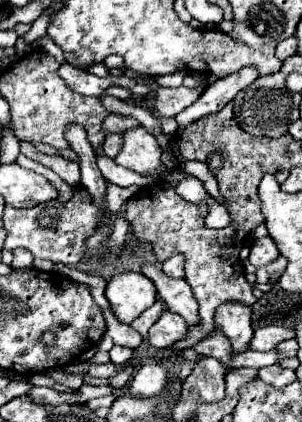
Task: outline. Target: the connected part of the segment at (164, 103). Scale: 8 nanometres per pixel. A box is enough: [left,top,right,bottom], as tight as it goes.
[155,86,205,118]

